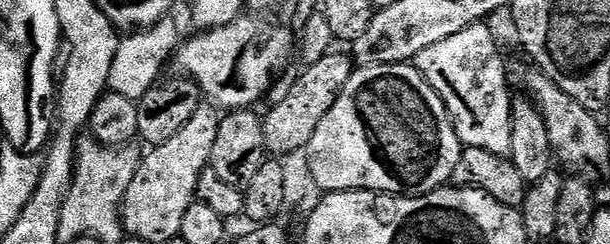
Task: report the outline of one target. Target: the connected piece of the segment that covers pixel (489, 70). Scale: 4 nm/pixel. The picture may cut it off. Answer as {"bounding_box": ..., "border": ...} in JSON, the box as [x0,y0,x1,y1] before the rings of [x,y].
{"bounding_box":[415,21,513,156],"border":[[[485,21],[472,23],[467,29],[430,45],[417,55],[415,66],[431,89],[439,93],[461,144],[508,156],[513,99],[505,76],[505,59],[489,25]]]}

